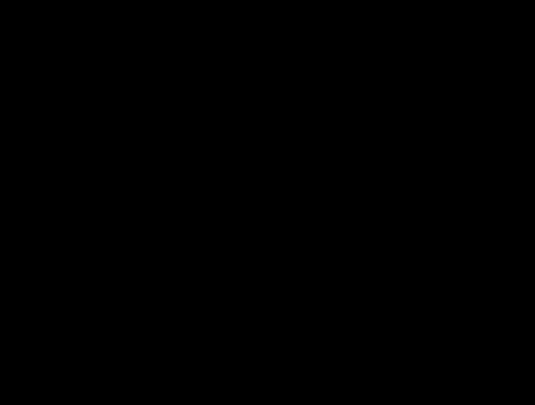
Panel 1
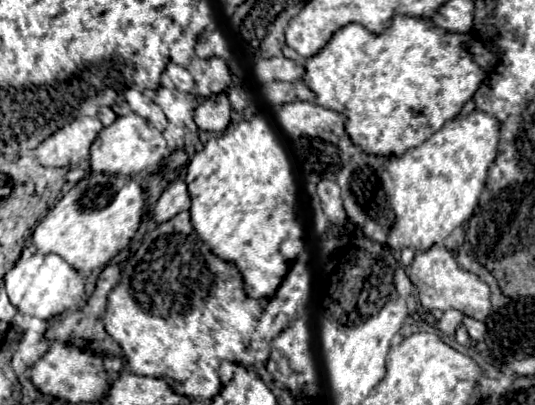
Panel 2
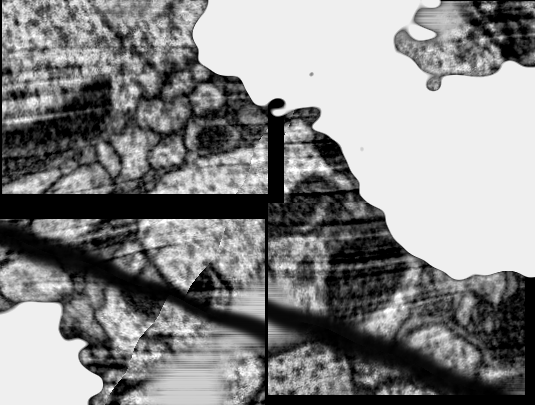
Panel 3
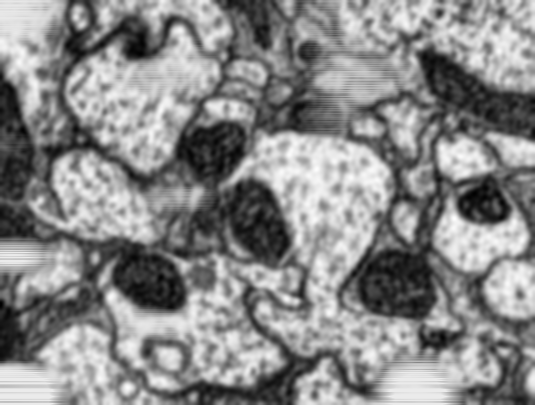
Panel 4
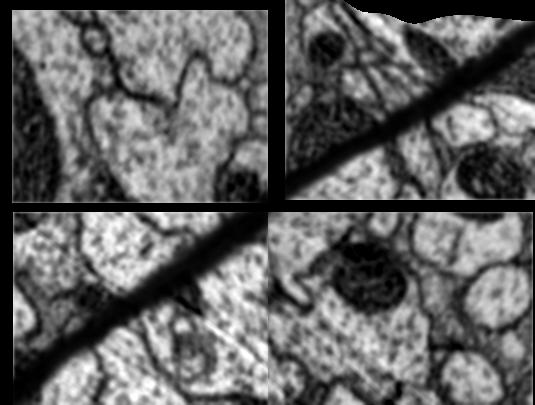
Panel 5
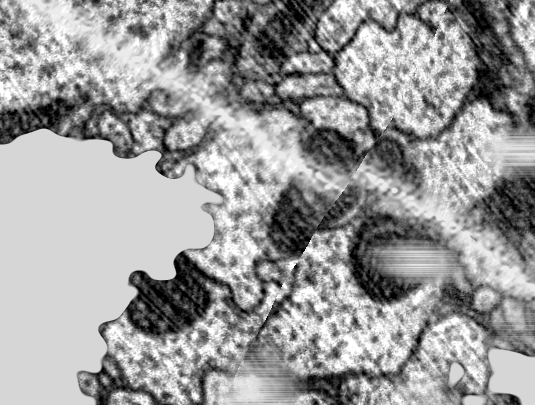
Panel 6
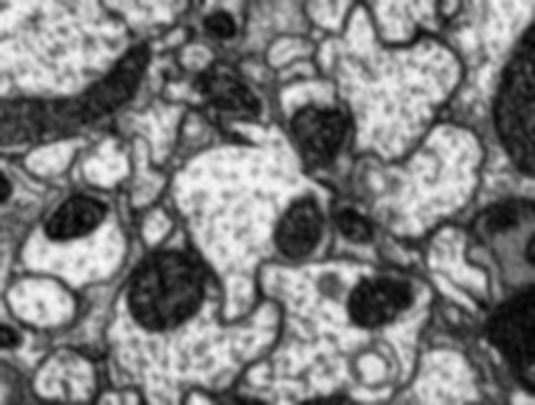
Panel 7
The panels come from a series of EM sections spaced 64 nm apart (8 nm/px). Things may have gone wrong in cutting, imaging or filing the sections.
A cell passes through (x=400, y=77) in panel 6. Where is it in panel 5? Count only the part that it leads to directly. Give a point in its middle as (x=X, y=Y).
(x=167, y=168)

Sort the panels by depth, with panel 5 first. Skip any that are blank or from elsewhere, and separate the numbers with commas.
5, 7, 4, 3, 2, 6

